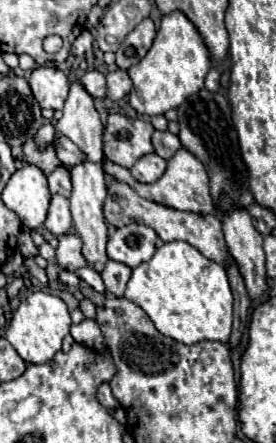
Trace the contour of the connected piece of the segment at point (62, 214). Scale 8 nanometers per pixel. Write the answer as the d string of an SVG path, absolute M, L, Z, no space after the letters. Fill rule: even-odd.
M53 195L49 211L47 211L47 219L45 219L45 229L59 237L59 235L67 233L71 229L71 225L73 225L73 219L71 219L71 211L69 211L69 199L65 199L61 195Z

